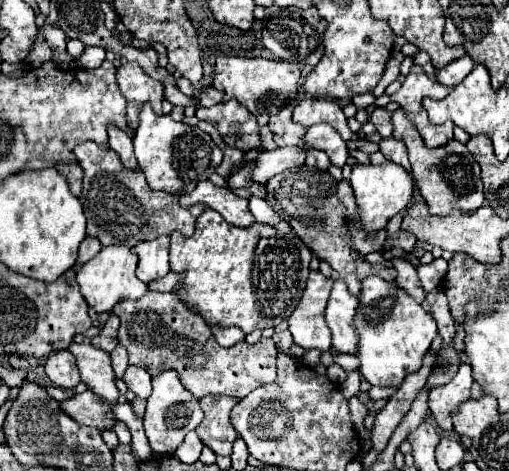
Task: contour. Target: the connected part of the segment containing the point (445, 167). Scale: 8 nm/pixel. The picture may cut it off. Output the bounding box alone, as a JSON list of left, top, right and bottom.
[392,109,484,215]

